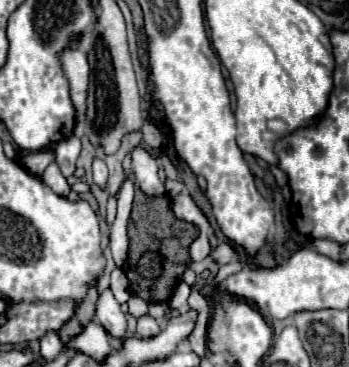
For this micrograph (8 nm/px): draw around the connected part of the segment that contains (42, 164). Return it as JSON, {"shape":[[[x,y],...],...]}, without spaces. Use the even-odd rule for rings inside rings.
{"shape":[[[40,150],[40,152],[30,152],[30,154],[26,154],[22,162],[24,162],[24,166],[26,166],[32,174],[40,176],[40,174],[44,172],[44,168],[46,168],[52,160],[54,160],[54,152],[52,152],[52,150]]]}

